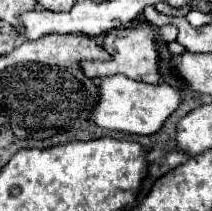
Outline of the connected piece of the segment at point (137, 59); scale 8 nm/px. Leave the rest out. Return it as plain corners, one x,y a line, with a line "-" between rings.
139,22
135,28
113,28
103,34
101,46
111,54
111,60
107,62
81,62
83,74
87,78
105,78
113,74
125,74
131,80
157,84
159,82
159,70
157,70
157,50
155,50
155,36
153,28
147,22

